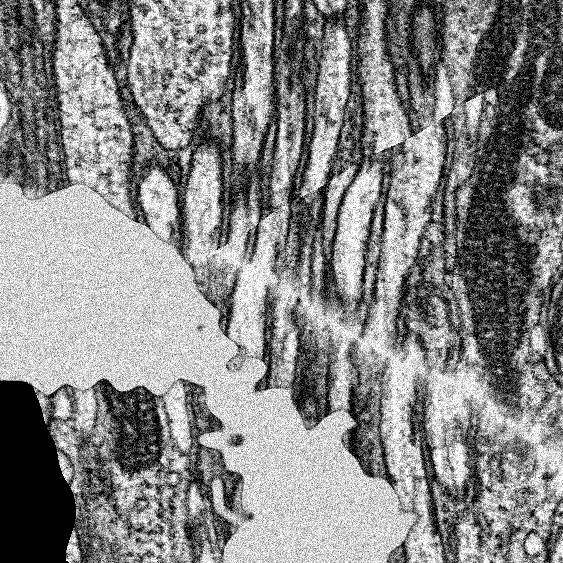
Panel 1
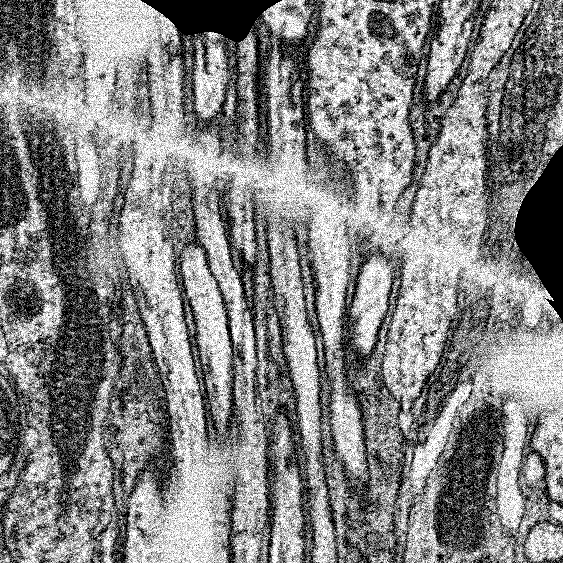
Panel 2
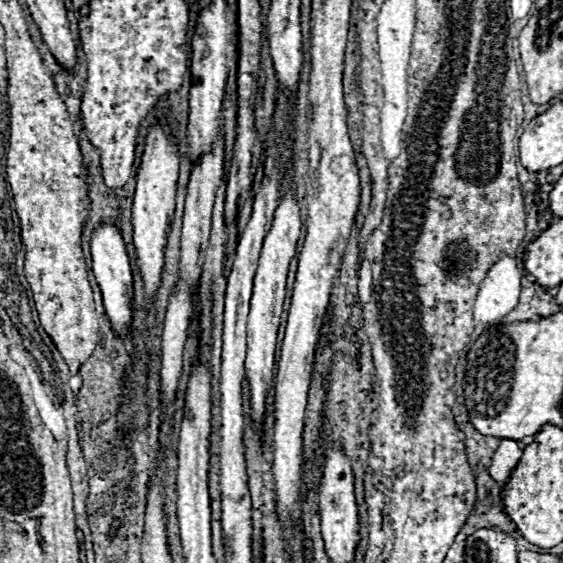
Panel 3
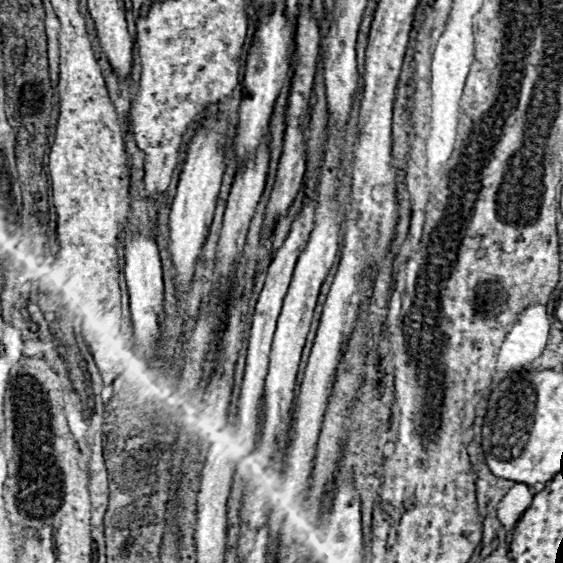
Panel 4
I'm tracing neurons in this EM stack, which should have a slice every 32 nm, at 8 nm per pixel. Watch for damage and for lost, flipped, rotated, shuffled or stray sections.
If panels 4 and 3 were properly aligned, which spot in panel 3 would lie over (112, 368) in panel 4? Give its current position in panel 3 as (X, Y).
(76, 358)

